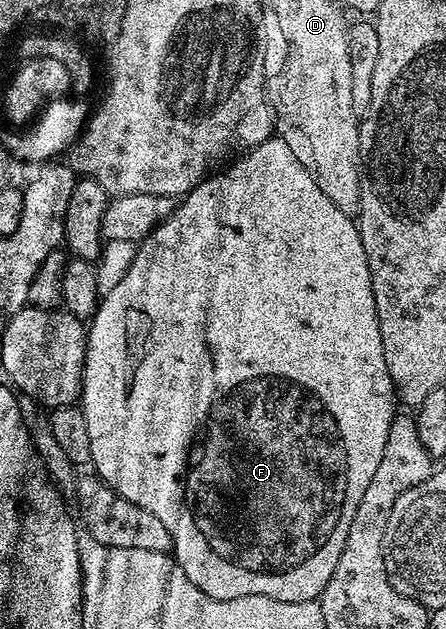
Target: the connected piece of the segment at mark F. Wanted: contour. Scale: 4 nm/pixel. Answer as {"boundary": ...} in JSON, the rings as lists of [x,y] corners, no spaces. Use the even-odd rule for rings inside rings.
{"boundary":[[[266,140],[230,161],[222,170],[202,180],[193,191],[188,192],[176,203],[171,216],[161,221],[136,247],[133,266],[129,266],[129,274],[125,274],[125,278],[121,278],[121,282],[117,282],[117,286],[113,286],[113,290],[109,290],[100,299],[99,308],[91,317],[87,328],[81,407],[85,414],[85,422],[89,422],[90,463],[95,464],[94,475],[103,480],[114,492],[121,494],[121,498],[161,518],[161,522],[169,529],[171,535],[175,563],[181,566],[181,570],[185,570],[185,576],[189,578],[189,582],[193,582],[193,586],[197,586],[197,590],[209,594],[209,598],[218,600],[264,596],[273,598],[277,602],[318,601],[325,590],[325,582],[329,582],[333,569],[337,567],[337,558],[341,558],[341,550],[345,550],[345,538],[349,535],[353,514],[357,514],[357,505],[361,502],[373,473],[381,463],[381,454],[385,454],[385,438],[389,438],[389,426],[397,414],[395,387],[389,378],[389,366],[385,366],[385,350],[381,350],[381,330],[377,322],[369,262],[365,258],[365,246],[361,246],[358,223],[345,210],[337,210],[337,206],[333,206],[333,202],[329,202],[325,194],[321,194],[321,186],[317,186],[312,169],[304,161],[303,165],[301,161],[303,160],[295,155],[288,145]]]}

